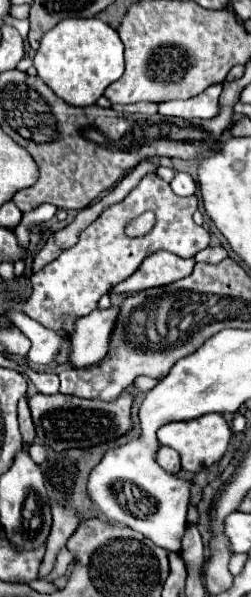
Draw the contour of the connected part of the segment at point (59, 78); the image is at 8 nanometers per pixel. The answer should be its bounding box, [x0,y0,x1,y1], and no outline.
[33,17,123,107]

